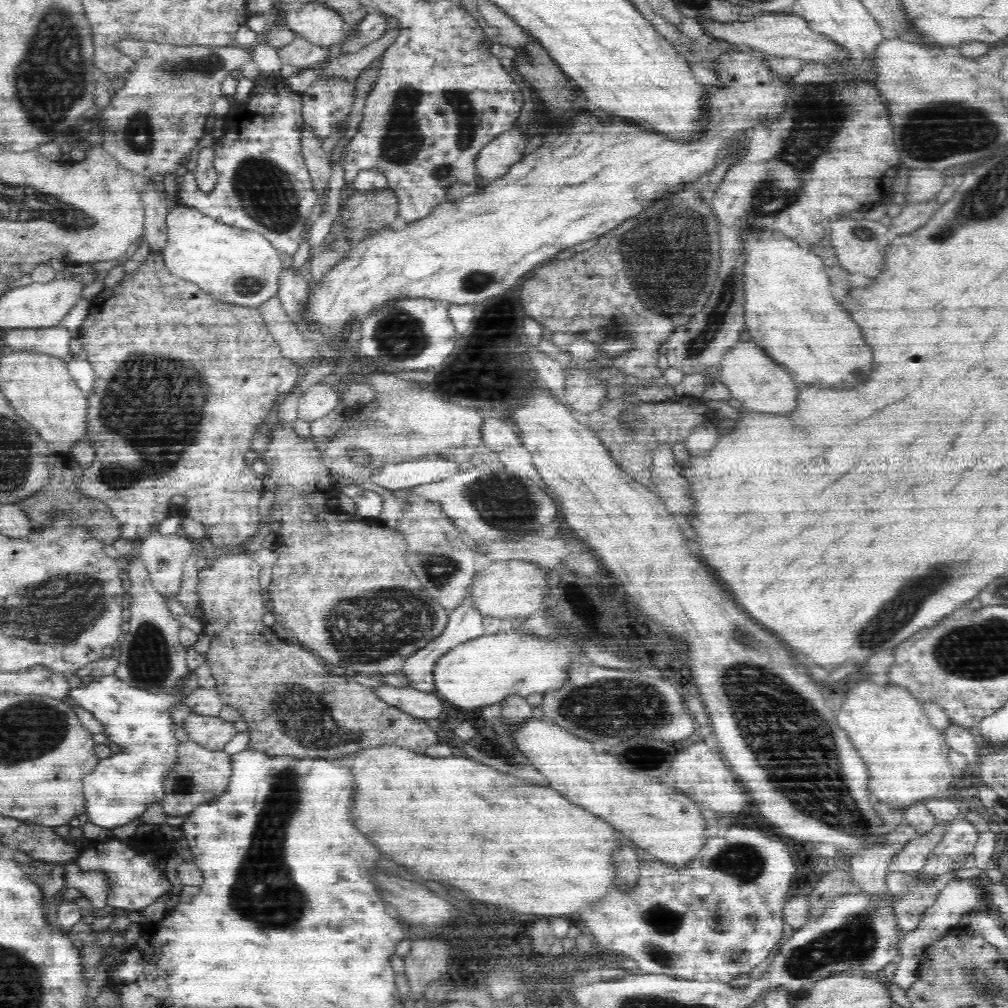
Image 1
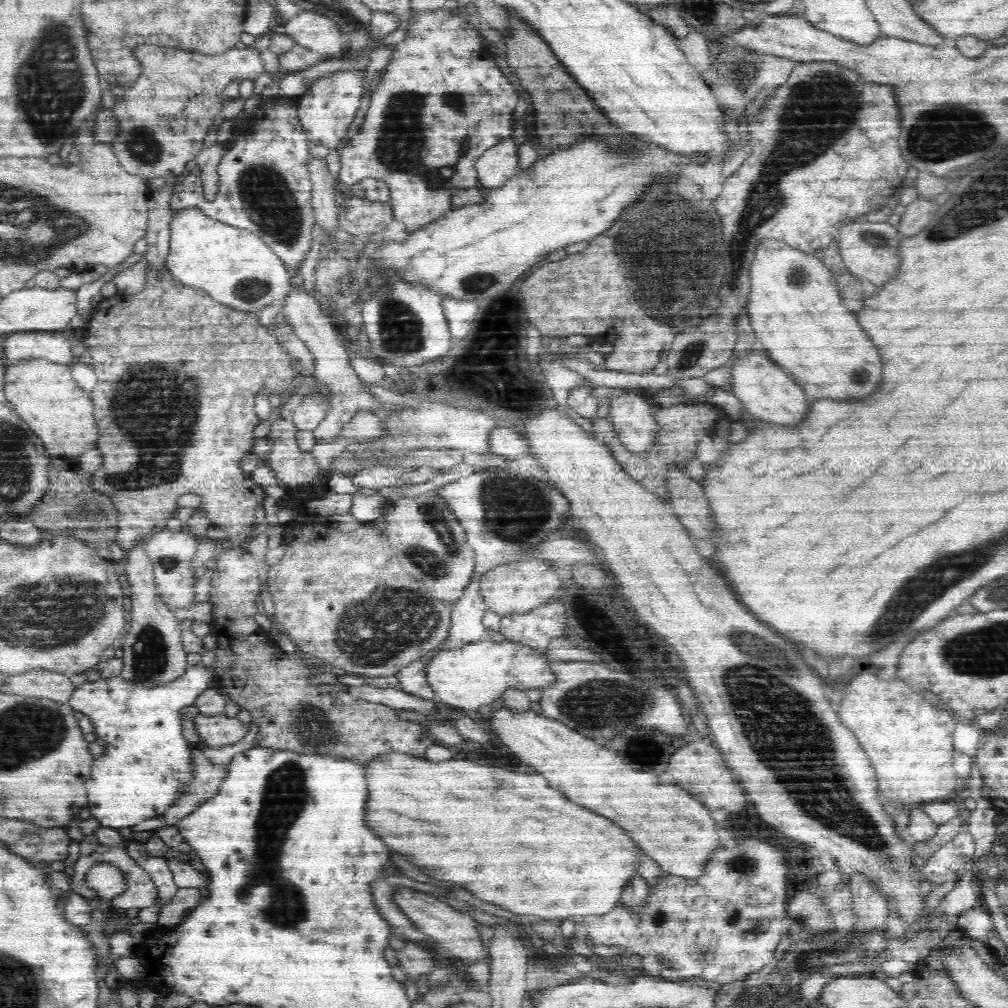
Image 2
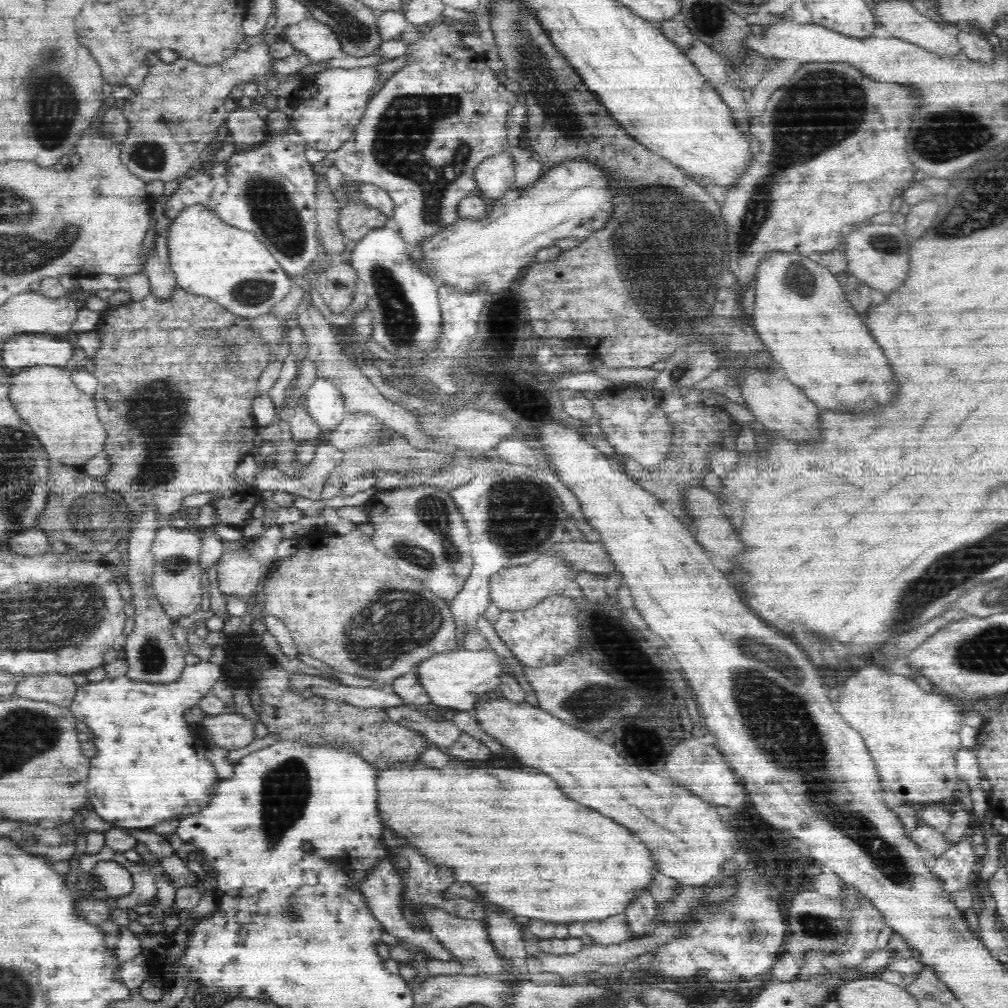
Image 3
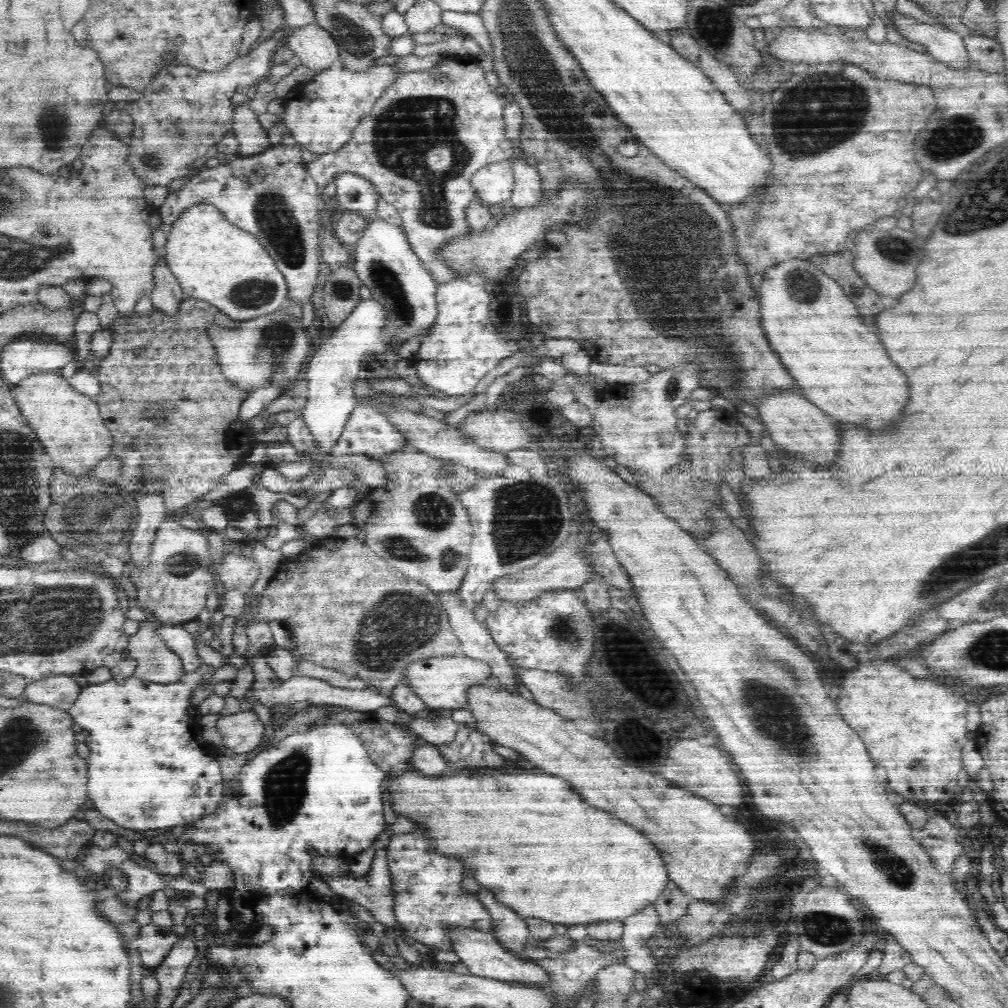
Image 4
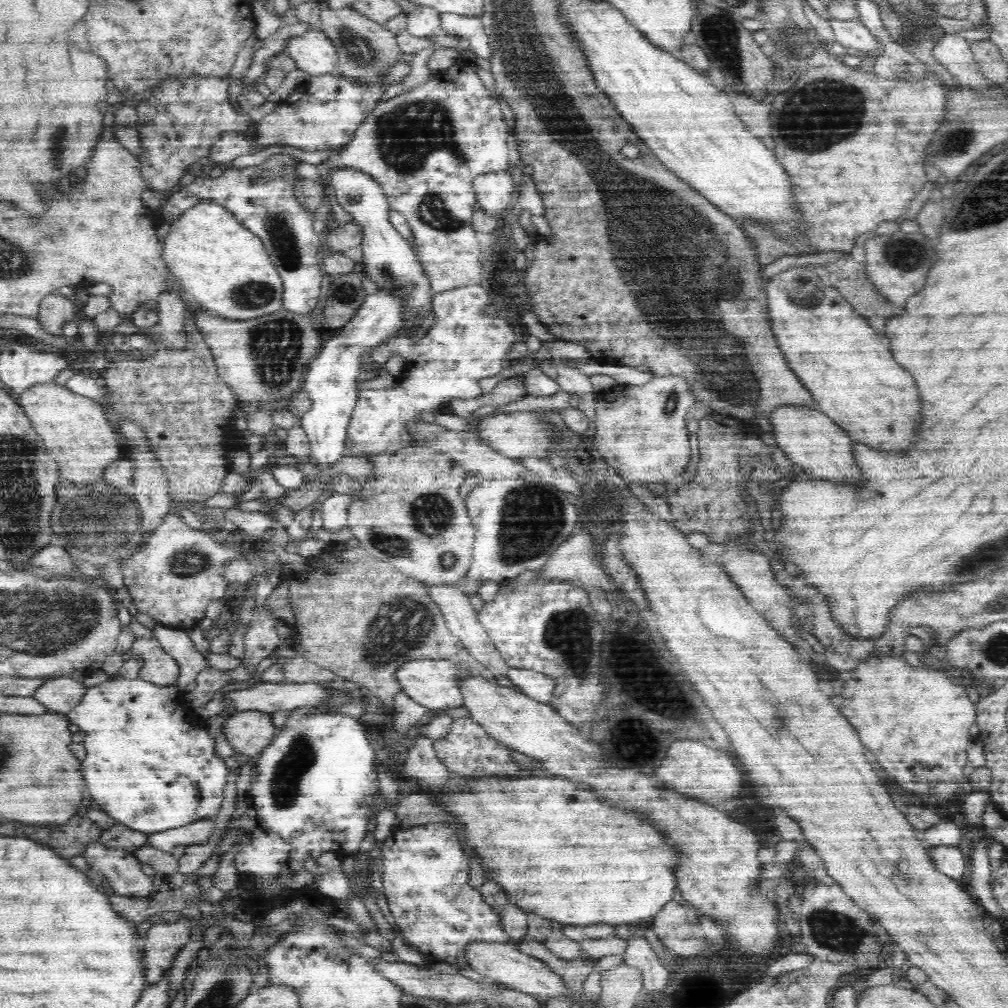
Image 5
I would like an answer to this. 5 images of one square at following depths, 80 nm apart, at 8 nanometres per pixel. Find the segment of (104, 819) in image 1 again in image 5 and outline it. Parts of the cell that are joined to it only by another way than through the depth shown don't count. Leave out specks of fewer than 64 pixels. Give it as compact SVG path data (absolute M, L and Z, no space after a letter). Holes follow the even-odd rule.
M114 677L87 688L82 701L66 713L72 724L86 732L83 745L88 752L83 773L90 798L129 830L161 832L216 817L220 810L227 767L215 754L215 740L206 732L203 720L186 706L184 698L184 688L177 684L160 686L138 678Z

